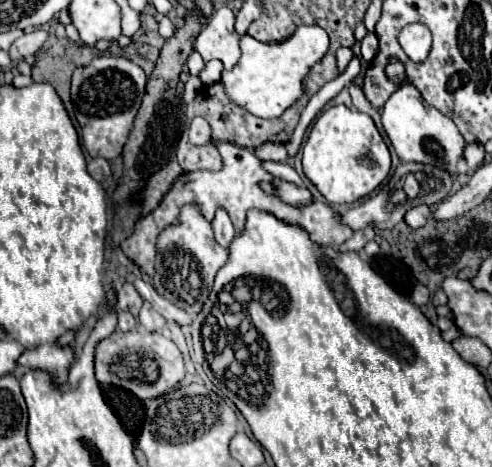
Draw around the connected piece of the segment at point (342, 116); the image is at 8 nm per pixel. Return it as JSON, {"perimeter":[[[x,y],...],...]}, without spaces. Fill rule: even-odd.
{"perimeter":[[[333,105],[315,119],[303,145],[303,173],[329,203],[341,205],[363,199],[387,179],[389,169],[389,147],[369,115],[351,111],[345,105]]]}

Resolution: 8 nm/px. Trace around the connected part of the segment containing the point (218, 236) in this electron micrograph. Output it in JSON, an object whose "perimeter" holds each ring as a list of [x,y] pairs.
{"perimeter":[[[219,211],[215,215],[215,221],[213,221],[213,231],[215,231],[215,241],[223,247],[223,249],[229,249],[231,241],[235,239],[235,229],[227,217],[227,213]]]}

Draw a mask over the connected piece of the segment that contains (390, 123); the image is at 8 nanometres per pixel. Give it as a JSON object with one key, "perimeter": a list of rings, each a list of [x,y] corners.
{"perimeter":[[[397,57],[389,59],[385,73],[397,85],[397,89],[383,105],[381,119],[383,119],[383,127],[391,139],[391,145],[395,147],[399,159],[439,167],[439,169],[447,171],[451,175],[451,179],[455,181],[455,177],[459,175],[457,163],[463,159],[463,153],[465,153],[465,139],[459,133],[457,125],[449,117],[441,115],[437,109],[429,107],[423,101],[419,89],[407,81],[403,63]]]}

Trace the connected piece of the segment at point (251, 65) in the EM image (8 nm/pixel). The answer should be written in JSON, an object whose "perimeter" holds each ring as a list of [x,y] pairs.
{"perimeter":[[[301,25],[293,31],[291,37],[277,43],[263,43],[253,39],[251,35],[241,37],[241,59],[231,71],[223,71],[221,83],[227,89],[227,95],[233,103],[241,105],[249,113],[271,119],[279,117],[285,109],[289,109],[295,101],[299,101],[305,93],[303,79],[309,69],[323,57],[327,51],[329,37],[319,27]]]}

